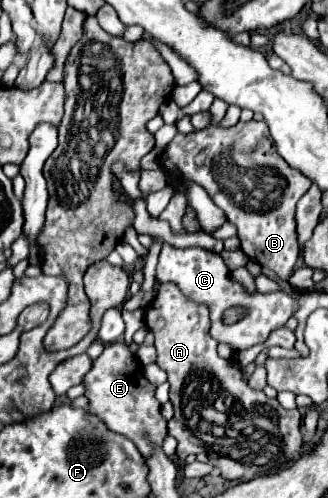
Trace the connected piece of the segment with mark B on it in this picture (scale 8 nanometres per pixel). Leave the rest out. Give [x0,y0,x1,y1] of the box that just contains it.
[162,120,312,280]

